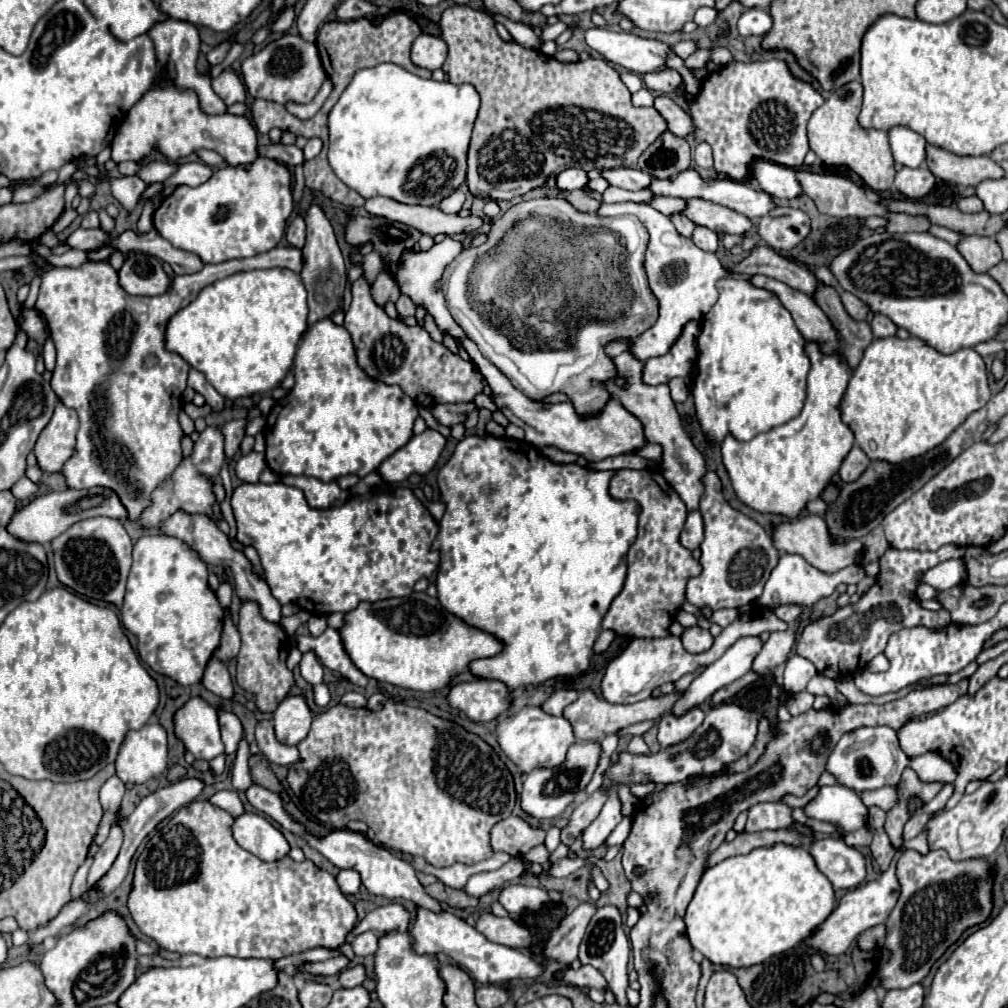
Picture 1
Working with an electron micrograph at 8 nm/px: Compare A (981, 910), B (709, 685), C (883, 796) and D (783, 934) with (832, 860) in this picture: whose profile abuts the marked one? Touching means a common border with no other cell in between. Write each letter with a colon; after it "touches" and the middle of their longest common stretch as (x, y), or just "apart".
A: apart
B: apart
C: apart
D: touches (822, 871)

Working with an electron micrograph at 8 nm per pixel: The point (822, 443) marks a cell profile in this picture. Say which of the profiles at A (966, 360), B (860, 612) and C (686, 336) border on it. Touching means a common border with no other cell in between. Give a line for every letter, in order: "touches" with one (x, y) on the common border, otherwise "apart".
A: touches (839, 411)
B: apart
C: apart

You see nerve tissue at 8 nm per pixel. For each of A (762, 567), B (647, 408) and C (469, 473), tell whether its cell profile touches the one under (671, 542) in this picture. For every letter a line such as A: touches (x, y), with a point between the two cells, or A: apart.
A: touches (693, 577)
B: touches (673, 488)
C: touches (628, 548)

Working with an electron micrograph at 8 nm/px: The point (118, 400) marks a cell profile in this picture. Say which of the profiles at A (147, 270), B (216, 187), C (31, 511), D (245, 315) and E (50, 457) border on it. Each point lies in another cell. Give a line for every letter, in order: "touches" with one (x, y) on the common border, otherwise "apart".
A: touches (141, 295)
B: touches (243, 257)
C: touches (106, 487)
D: touches (202, 290)
E: touches (76, 434)

